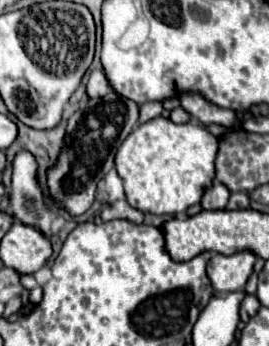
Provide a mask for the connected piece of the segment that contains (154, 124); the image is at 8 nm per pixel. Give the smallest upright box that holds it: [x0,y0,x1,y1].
[115,118,219,214]

